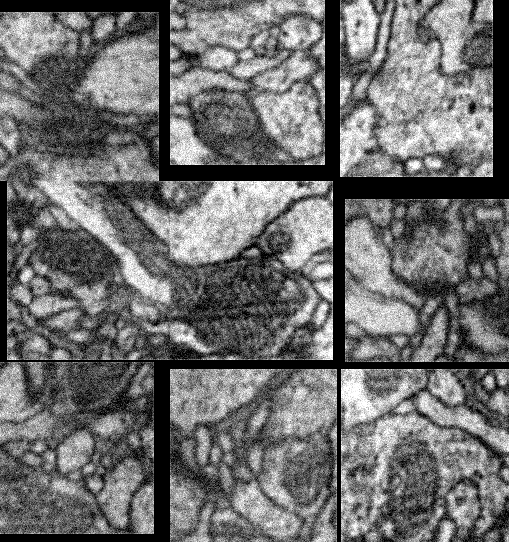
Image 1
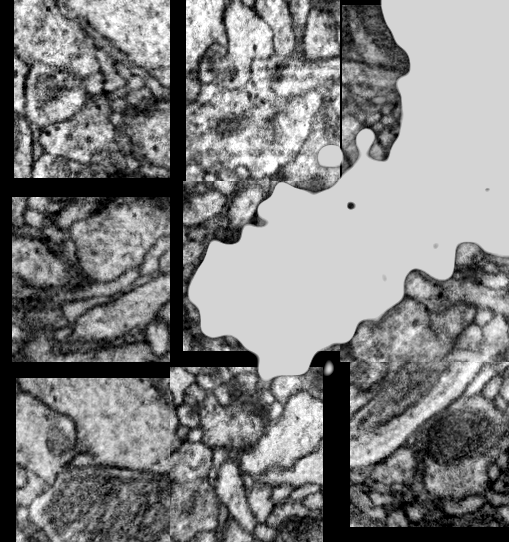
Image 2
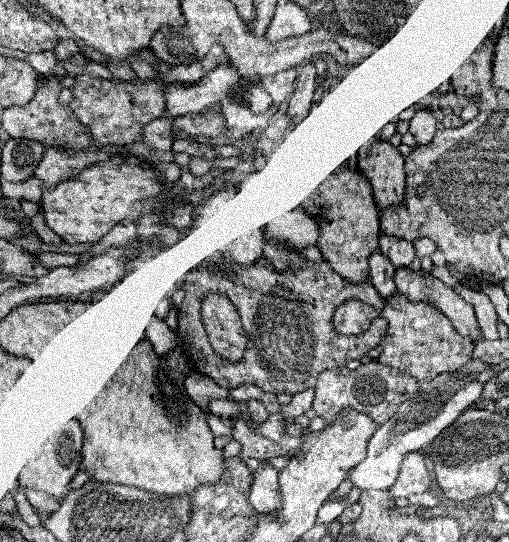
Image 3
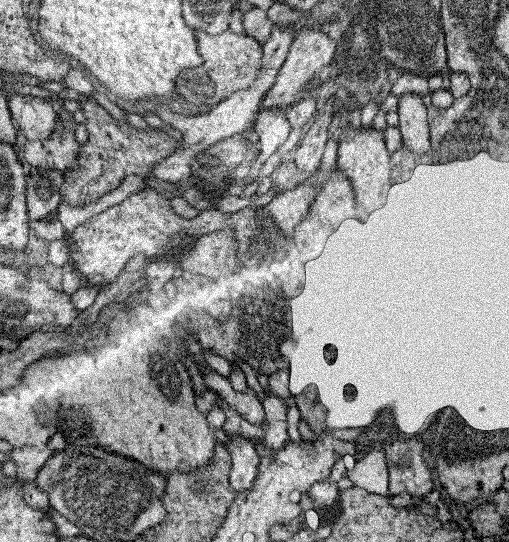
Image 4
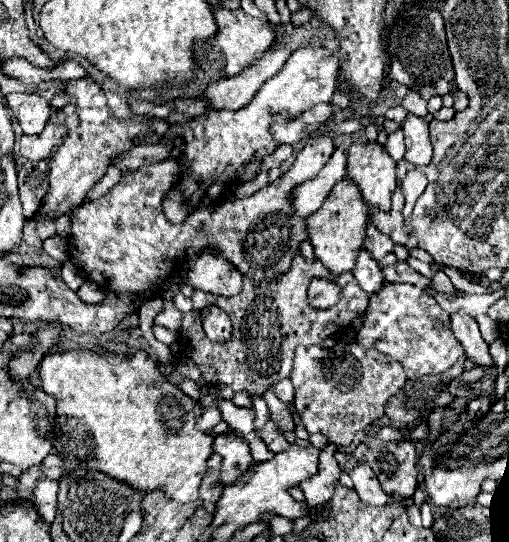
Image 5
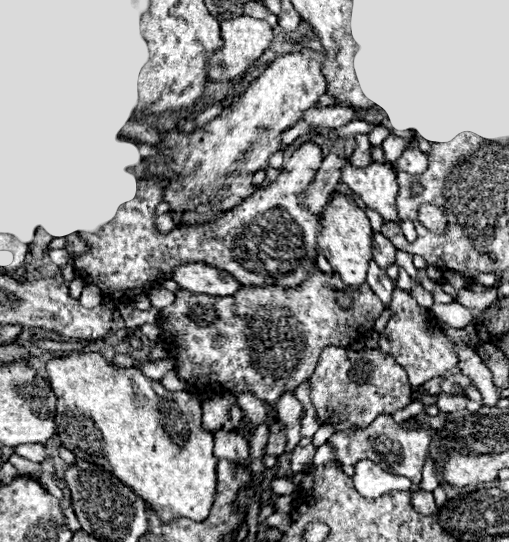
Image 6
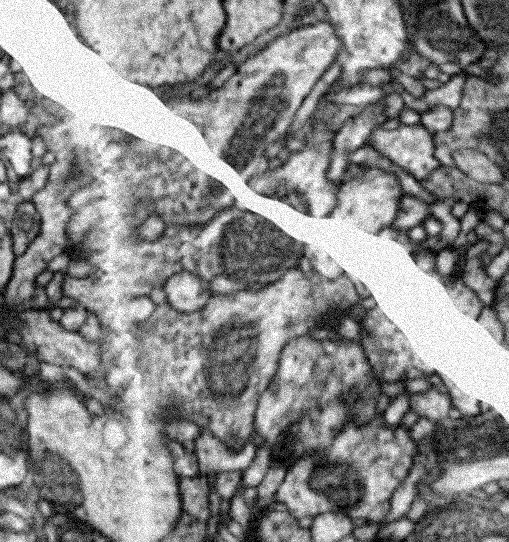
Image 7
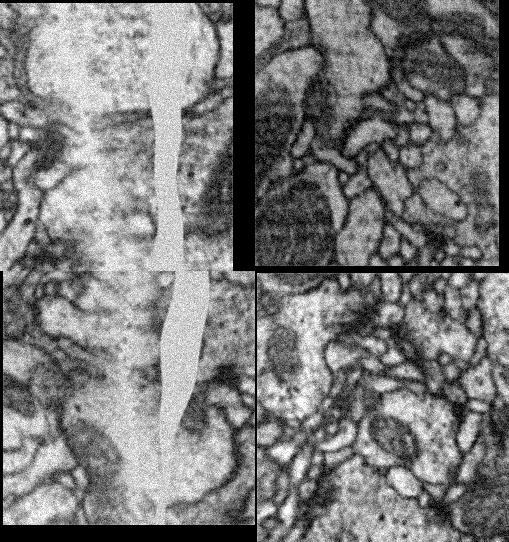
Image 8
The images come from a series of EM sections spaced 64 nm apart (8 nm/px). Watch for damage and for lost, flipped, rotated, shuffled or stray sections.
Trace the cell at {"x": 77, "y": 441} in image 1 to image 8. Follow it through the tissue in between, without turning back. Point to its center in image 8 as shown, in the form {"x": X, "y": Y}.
{"x": 409, "y": 157}

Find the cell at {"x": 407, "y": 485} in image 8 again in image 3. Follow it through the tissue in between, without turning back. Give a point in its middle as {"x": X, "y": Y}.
{"x": 426, "y": 415}

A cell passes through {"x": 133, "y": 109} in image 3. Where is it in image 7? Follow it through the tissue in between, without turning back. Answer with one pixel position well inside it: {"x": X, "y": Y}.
{"x": 70, "y": 173}

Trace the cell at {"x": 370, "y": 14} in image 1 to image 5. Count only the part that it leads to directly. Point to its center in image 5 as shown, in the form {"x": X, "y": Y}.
{"x": 222, "y": 151}

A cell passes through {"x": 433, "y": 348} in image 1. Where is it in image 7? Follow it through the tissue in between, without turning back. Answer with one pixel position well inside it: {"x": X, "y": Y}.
{"x": 186, "y": 465}

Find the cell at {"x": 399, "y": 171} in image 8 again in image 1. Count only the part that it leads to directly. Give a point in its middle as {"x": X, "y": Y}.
{"x": 118, "y": 484}

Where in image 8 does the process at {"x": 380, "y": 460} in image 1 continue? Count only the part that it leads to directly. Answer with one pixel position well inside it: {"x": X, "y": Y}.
{"x": 281, "y": 358}

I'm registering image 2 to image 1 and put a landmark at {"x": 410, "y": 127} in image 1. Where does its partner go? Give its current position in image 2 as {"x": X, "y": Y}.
{"x": 270, "y": 136}

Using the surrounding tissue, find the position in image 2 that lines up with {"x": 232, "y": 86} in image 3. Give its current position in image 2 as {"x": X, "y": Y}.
{"x": 267, "y": 113}

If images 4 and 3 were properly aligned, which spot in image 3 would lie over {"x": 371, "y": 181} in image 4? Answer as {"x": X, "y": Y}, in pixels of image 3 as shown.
{"x": 389, "y": 192}

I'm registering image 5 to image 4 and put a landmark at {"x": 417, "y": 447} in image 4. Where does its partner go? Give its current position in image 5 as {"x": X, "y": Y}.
{"x": 403, "y": 455}

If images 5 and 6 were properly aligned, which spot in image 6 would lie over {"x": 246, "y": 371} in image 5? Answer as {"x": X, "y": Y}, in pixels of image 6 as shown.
{"x": 252, "y": 365}

